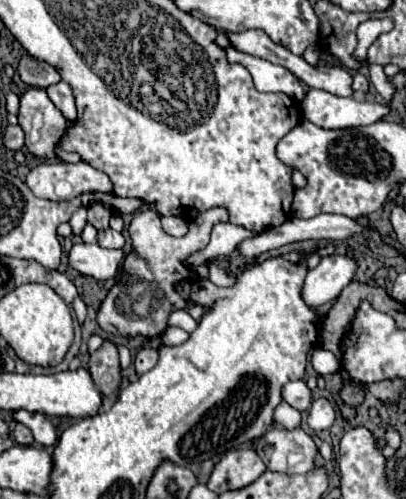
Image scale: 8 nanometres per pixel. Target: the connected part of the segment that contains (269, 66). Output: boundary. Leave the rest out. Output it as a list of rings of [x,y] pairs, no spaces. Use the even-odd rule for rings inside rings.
[[[227,47],[225,53],[227,53],[229,63],[241,63],[243,67],[249,69],[249,73],[255,81],[255,87],[259,91],[281,91],[281,93],[287,93],[295,101],[303,99],[305,91],[301,87],[301,81],[285,67],[273,65],[273,63],[253,57],[253,55],[239,53],[233,47]]]

